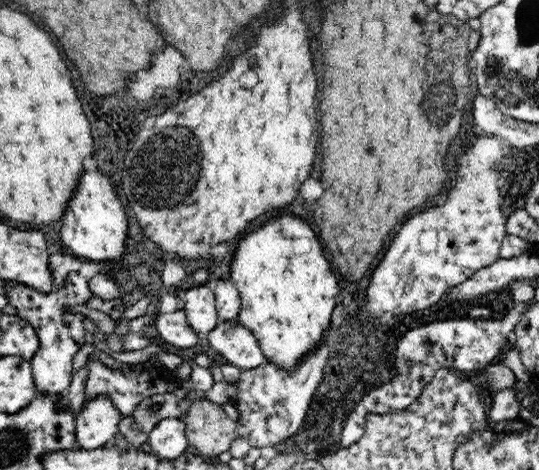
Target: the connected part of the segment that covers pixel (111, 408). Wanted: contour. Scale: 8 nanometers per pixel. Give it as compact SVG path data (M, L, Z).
M101 394L93 400L84 401L84 406L75 416L75 437L79 446L84 450L99 449L106 445L109 440L113 440L119 433L119 423L124 415L115 407L115 404Z

